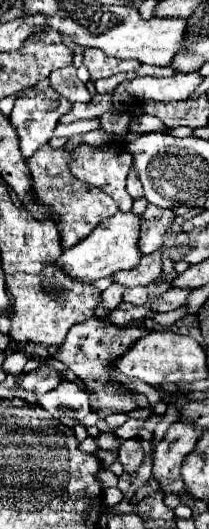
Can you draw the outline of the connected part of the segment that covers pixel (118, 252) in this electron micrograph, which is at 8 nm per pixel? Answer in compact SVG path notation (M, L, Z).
M119 211L115 217L99 223L99 227L87 239L83 239L75 247L63 251L61 257L57 259L57 267L63 269L65 275L69 275L81 283L95 283L97 279L109 277L115 271L133 269L141 259L141 253L137 247L137 237L139 237L139 217L133 213Z

